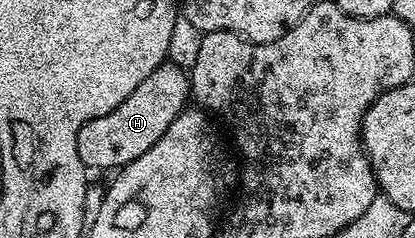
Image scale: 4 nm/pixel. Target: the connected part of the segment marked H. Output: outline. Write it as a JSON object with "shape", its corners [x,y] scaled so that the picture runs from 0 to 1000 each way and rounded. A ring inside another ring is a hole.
{"shape":[[[398,256],[284,441],[255,492],[227,492],[227,508],[207,508],[198,542],[188,542],[188,660],[198,660],[205,706],[243,702],[246,714],[267,723],[313,693],[361,609],[371,609],[410,542],[419,492],[429,492],[458,433],[458,315],[446,286],[419,261]],[[270,702],[270,706],[267,706]]]}

